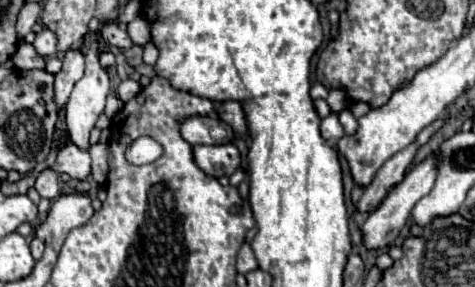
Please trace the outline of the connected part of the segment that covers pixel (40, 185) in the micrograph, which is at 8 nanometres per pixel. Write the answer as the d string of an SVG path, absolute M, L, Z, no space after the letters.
M46 167L44 171L40 171L40 175L36 177L34 189L40 193L40 197L46 199L54 199L60 195L60 183L58 183L58 173L50 167Z

